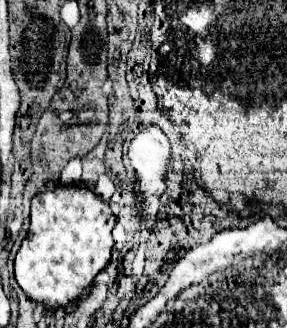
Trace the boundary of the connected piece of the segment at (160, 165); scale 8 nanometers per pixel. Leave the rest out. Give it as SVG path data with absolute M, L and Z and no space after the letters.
M148 127L144 131L140 131L128 149L128 159L130 165L136 173L136 187L134 187L134 207L142 219L142 231L152 231L156 225L156 213L158 213L158 205L160 205L160 195L166 189L166 171L168 171L168 161L170 161L170 141L168 137L156 127Z

